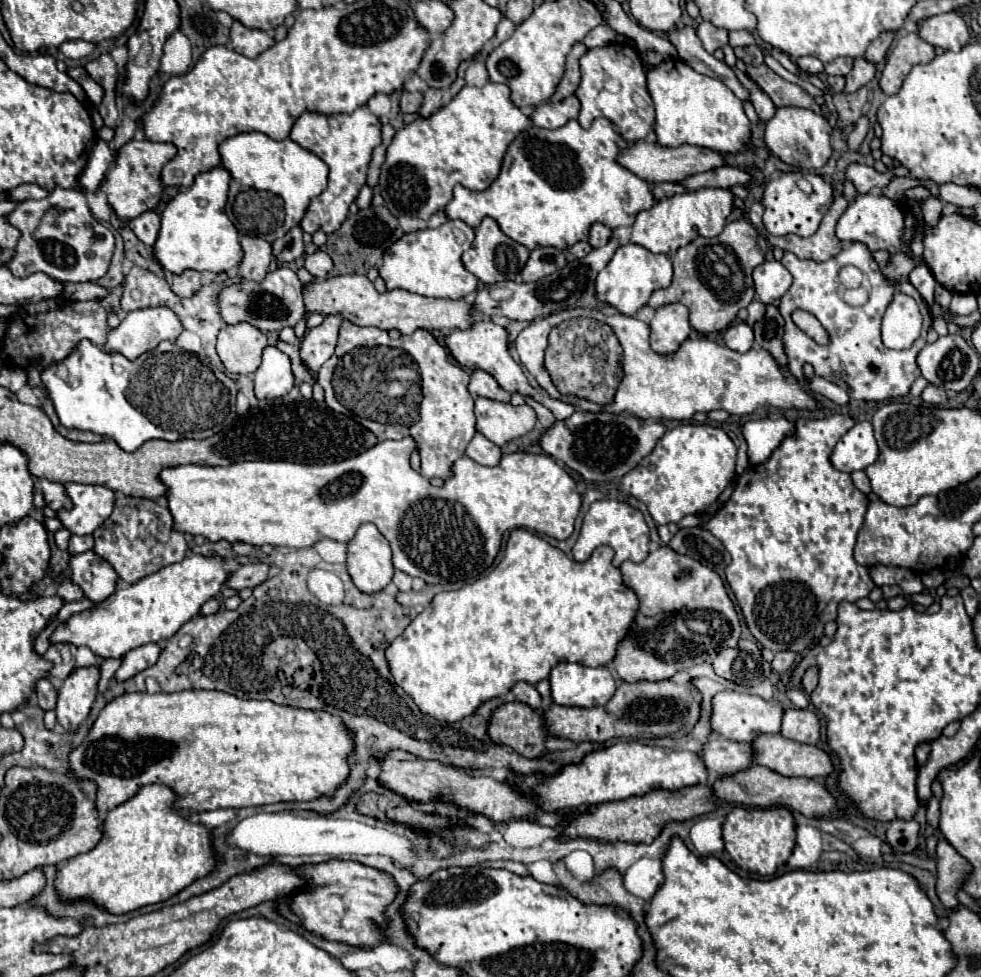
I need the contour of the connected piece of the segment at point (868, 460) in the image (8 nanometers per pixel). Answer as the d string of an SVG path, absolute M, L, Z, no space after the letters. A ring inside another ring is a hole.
M870 421L856 423L846 435L842 435L842 439L836 443L830 455L830 463L844 473L866 469L876 459L878 459L878 445Z

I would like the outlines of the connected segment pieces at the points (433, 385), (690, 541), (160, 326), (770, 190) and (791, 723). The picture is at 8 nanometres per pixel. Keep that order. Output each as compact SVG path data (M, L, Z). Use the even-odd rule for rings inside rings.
M342 321L336 351L318 371L318 383L324 387L326 405L330 409L368 427L380 441L402 437L416 439L422 459L420 473L428 479L452 477L454 461L464 455L466 445L476 433L474 399L468 393L468 381L470 375L460 365L452 365L448 361L446 349L426 329L418 329L412 335L400 335L400 339L390 339L388 331L358 327L350 321Z
M698 527L680 529L668 545L676 553L692 557L692 559L700 561L702 565L708 565L720 577L724 577L724 569L726 569L730 557L728 557L728 551L724 549L724 545L712 533L702 531Z
M146 307L146 309L138 309L138 311L130 311L122 323L118 327L114 327L108 333L108 341L104 345L106 353L122 353L126 359L134 361L138 355L152 351L160 341L168 339L168 341L176 341L176 337L182 333L182 323L176 317L176 313L172 313L168 307Z
M786 173L780 175L774 181L768 181L764 185L764 193L762 193L762 205L764 205L764 227L768 229L768 233L772 235L800 235L800 237L810 237L812 233L816 233L822 217L826 215L830 203L832 203L832 187L830 183L826 183L820 175L816 173L804 173L804 179L808 179L814 187L814 191L810 195L806 195L804 191L798 189L796 179L798 173Z
M788 707L782 717L782 735L798 743L816 745L820 741L820 719L814 711Z

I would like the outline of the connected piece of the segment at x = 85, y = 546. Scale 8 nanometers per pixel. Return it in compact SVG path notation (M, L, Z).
M72 535L68 551L74 555L74 553L90 551L92 547L94 547L94 539L92 539L92 535Z

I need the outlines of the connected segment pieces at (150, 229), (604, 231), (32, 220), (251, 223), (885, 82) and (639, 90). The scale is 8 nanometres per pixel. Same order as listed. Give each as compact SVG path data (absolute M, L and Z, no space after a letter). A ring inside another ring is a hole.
M146 211L140 217L130 219L128 225L146 247L152 247L160 231L160 215L156 215L154 211Z
M594 223L592 229L590 229L590 245L596 249L596 247L604 247L608 243L612 235L612 229L608 229L606 225L602 223Z
M54 187L54 191L40 201L26 199L18 203L16 209L8 213L8 223L22 233L14 249L14 257L6 263L16 277L28 277L42 271L60 283L84 283L98 281L106 275L114 253L114 235L92 217L84 193ZM70 257L74 257L72 265L68 263Z
M240 133L220 145L220 155L222 165L232 173L234 189L230 191L230 205L242 227L240 231L264 237L270 243L284 237L302 221L310 201L320 195L328 183L328 165L292 139L274 141L264 133Z
M906 33L886 55L886 67L880 79L880 87L886 95L894 95L910 69L918 63L930 63L934 59L934 47L918 33Z
M612 43L586 51L580 57L582 83L576 91L576 97L582 103L578 123L588 129L594 119L606 117L614 123L616 131L628 143L648 137L654 127L654 105L646 89L646 73L642 67L642 57L628 43Z

